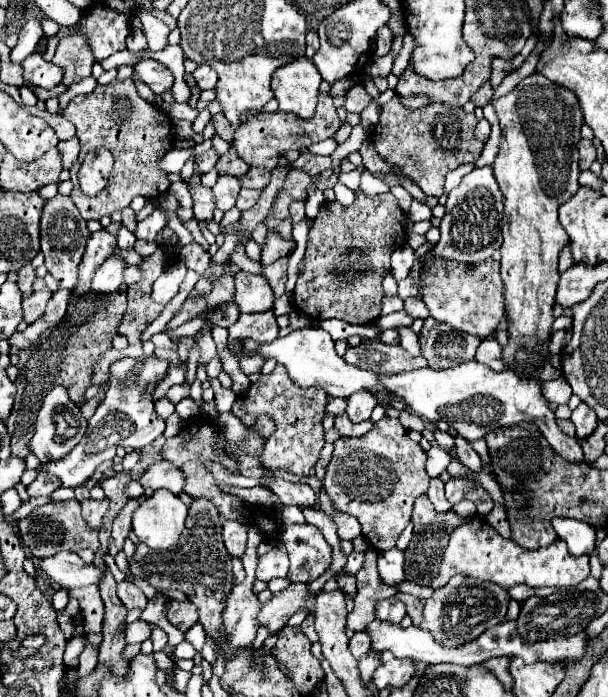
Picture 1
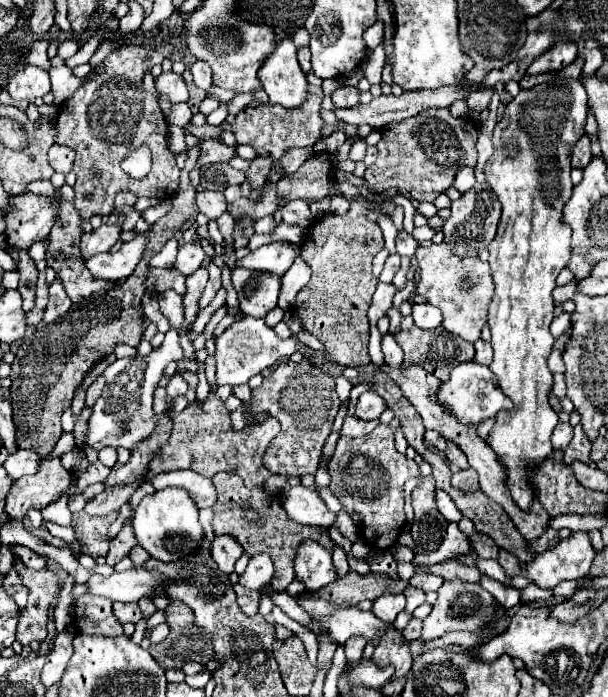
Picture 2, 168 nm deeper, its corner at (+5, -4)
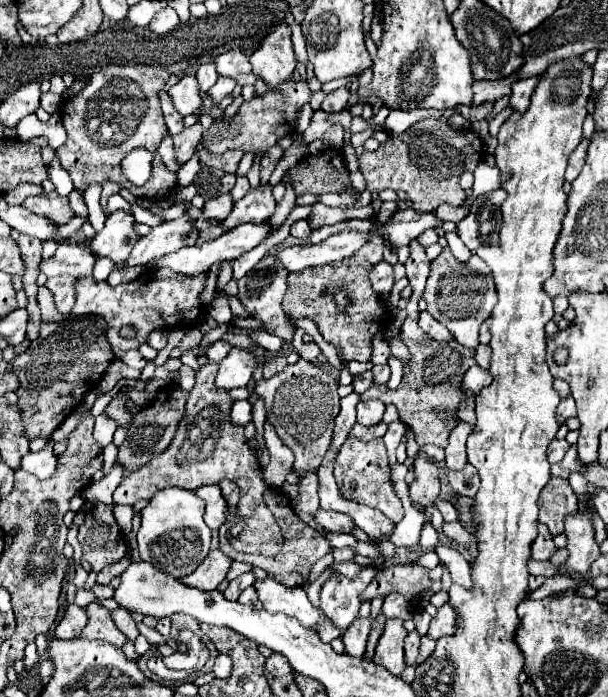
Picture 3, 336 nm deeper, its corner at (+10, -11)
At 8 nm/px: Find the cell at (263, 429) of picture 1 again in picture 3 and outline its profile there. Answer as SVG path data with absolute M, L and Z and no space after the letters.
M208 363L196 373L196 385L186 401L184 417L178 423L176 435L170 447L146 463L142 469L132 471L114 491L116 505L134 505L140 499L152 499L164 487L196 489L202 485L216 485L220 479L232 479L240 487L240 501L237 509L244 523L244 531L232 539L232 547L242 553L262 553L266 557L276 555L284 543L278 523L274 521L270 509L266 507L262 495L268 489L262 469L254 453L246 445L244 429L230 423L232 399L228 391L218 391L214 387L214 375L218 363Z

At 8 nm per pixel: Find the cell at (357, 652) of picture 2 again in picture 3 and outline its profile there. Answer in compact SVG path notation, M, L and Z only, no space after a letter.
M356 619L342 635L346 653L354 657L364 657L368 635L370 635L370 619Z

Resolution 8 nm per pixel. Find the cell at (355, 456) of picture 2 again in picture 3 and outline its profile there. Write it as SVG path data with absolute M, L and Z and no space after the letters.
M382 437L372 439L368 443L358 441L358 439L346 439L336 463L334 463L334 479L338 483L340 493L350 499L356 501L360 505L368 505L372 509L380 509L390 521L398 523L404 517L404 509L402 503L394 491L392 479L390 479L390 467L388 467L388 453L386 453L386 445L382 441Z

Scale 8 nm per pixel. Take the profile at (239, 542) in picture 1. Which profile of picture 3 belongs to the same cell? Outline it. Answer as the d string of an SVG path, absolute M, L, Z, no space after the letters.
M212 549L210 555L206 555L206 559L198 565L198 569L182 581L186 585L198 587L202 591L212 591L226 579L226 573L232 563L234 561L230 557L226 557L220 549Z

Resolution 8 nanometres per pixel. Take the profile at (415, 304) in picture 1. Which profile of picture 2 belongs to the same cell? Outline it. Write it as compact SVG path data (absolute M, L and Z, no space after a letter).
M413 304L413 320L419 328L439 328L441 326L441 312L431 304Z

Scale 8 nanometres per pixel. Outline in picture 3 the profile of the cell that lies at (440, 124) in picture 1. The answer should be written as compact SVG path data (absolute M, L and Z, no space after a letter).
M424 119L400 135L390 135L376 151L360 157L366 189L404 191L418 213L430 213L442 203L462 205L466 193L458 181L464 171L474 171L482 159L482 139L470 129L452 129L438 119Z

